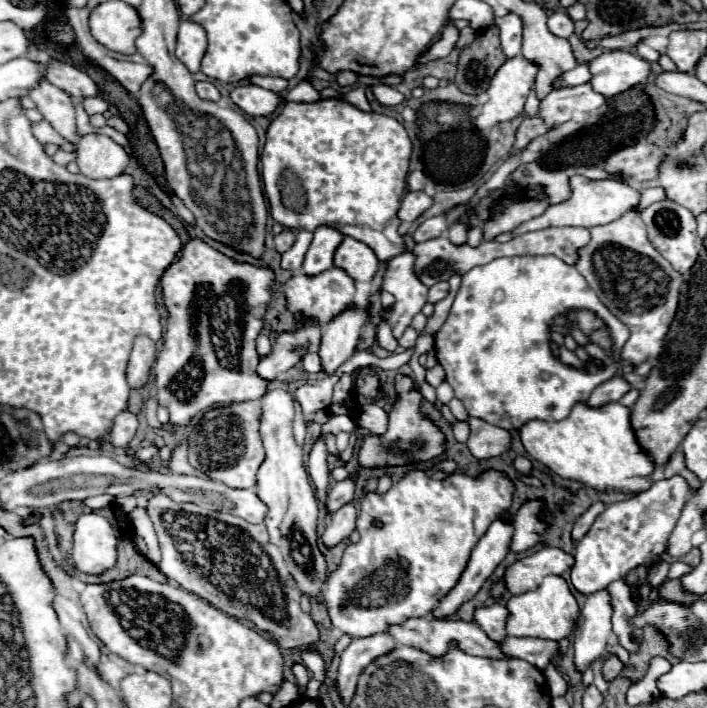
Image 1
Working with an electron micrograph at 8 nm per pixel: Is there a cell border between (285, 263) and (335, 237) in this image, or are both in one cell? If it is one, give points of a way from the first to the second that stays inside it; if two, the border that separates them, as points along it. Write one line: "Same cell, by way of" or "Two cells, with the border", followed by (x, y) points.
Two cells, with the border (302, 273), (302, 263), (304, 262), (306, 251), (308, 250), (310, 243), (312, 242), (313, 232)

